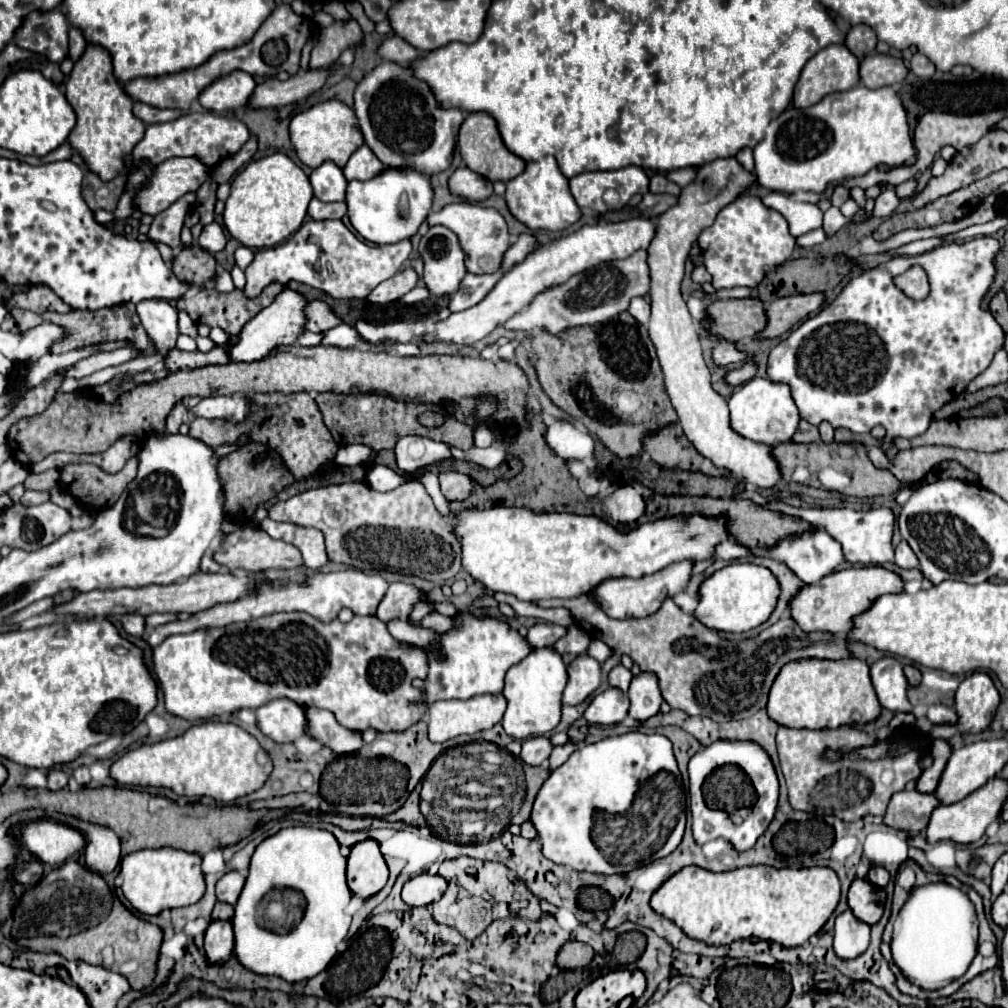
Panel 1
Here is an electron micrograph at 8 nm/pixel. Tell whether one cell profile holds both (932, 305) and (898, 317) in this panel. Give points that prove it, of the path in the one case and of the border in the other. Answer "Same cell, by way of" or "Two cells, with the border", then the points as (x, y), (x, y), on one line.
Same cell, by way of (925, 322), (901, 323)

